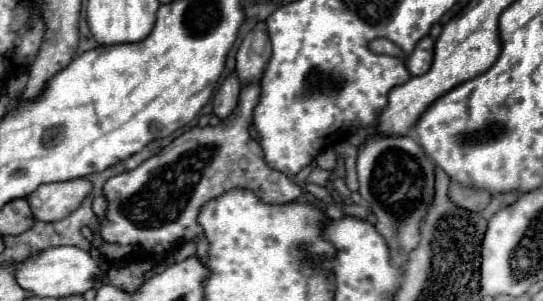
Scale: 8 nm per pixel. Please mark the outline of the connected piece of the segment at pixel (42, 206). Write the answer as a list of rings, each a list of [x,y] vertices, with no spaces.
[[[75,179],[75,183],[47,183],[25,199],[37,221],[53,223],[75,211],[79,203],[91,193],[91,189],[93,185],[87,179]]]

